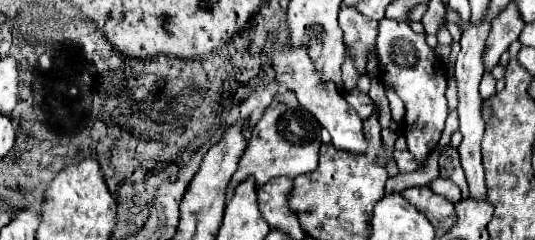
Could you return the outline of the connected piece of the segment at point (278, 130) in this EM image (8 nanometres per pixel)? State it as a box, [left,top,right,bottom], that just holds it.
[228,91,320,193]

